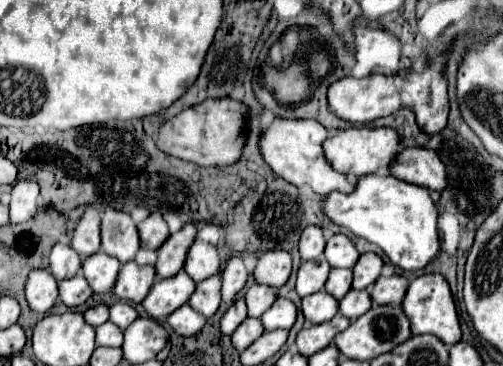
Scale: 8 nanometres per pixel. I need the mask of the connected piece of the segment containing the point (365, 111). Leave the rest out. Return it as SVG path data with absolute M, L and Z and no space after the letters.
M440 54L432 58L430 62L426 62L422 72L408 68L406 74L392 74L392 76L384 76L384 74L370 74L366 78L346 76L330 86L328 104L336 112L338 118L352 122L352 124L372 122L376 118L390 116L398 108L410 108L420 128L426 134L436 134L438 130L444 130L448 112L450 112L448 80L444 76L446 60L448 60L448 54Z

